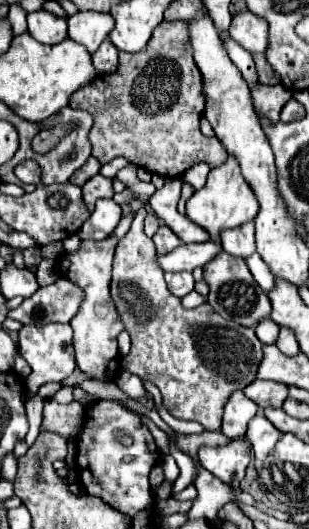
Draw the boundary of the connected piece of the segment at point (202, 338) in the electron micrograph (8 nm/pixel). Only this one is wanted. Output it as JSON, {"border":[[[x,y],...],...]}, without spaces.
{"border":[[[139,209],[129,233],[119,241],[113,259],[111,297],[125,325],[125,331],[131,335],[131,351],[121,363],[129,373],[139,375],[143,381],[157,383],[157,389],[163,395],[163,405],[173,417],[185,421],[197,421],[205,427],[205,431],[219,431],[223,407],[231,397],[231,393],[245,389],[249,383],[255,381],[257,367],[263,359],[263,343],[257,339],[253,329],[223,319],[219,313],[211,309],[209,303],[203,303],[195,309],[185,309],[181,305],[181,299],[171,295],[171,291],[165,285],[163,271],[157,263],[157,251],[153,239],[149,239],[143,233],[143,219],[145,209]]]}

